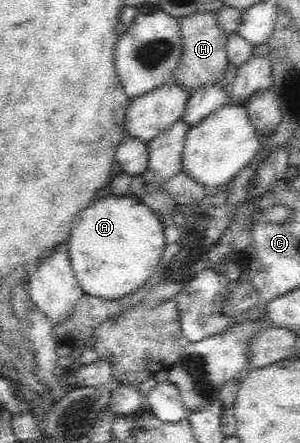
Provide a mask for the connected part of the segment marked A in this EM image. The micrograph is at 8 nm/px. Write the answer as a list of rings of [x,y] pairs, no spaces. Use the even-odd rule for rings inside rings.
[[[130,194],[108,196],[94,201],[80,215],[80,223],[74,223],[65,248],[68,252],[72,272],[84,294],[94,295],[104,299],[122,299],[130,293],[144,287],[156,268],[161,263],[166,243],[164,226],[150,207],[147,207],[138,197]]]

